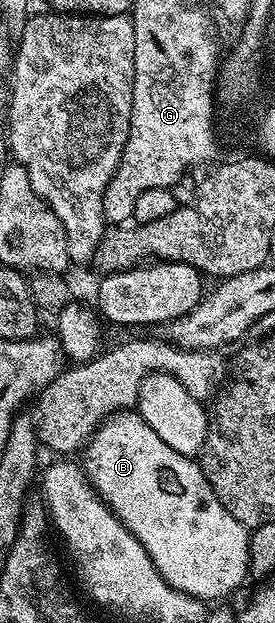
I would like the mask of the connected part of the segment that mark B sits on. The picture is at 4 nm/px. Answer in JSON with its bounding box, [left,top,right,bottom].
[83,410,251,601]

